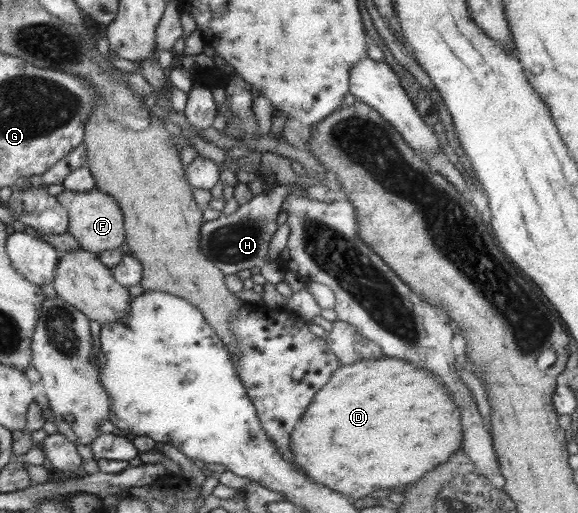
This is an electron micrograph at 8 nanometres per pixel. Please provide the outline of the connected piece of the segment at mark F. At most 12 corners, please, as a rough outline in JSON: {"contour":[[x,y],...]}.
{"contour":[[65,189],[68,232],[93,255],[125,247],[111,195]]}

